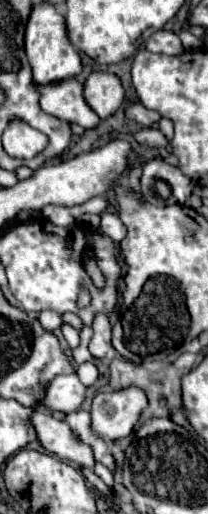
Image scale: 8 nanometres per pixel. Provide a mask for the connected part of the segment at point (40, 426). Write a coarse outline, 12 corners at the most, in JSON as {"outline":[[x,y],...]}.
{"outline":[[34,409],[36,441],[70,463],[94,467],[90,447],[52,413]]}

